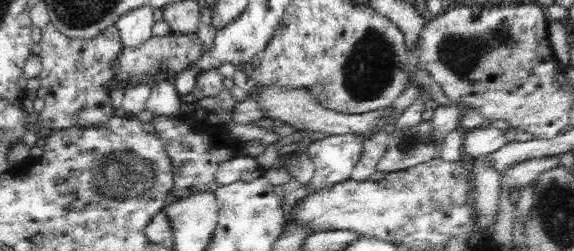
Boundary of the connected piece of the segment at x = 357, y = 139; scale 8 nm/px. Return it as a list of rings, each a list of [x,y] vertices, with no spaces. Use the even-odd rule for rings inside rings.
[[[358,133],[330,135],[315,141],[307,151],[315,166],[314,177],[305,186],[307,193],[314,194],[349,180],[363,150],[363,135]]]

